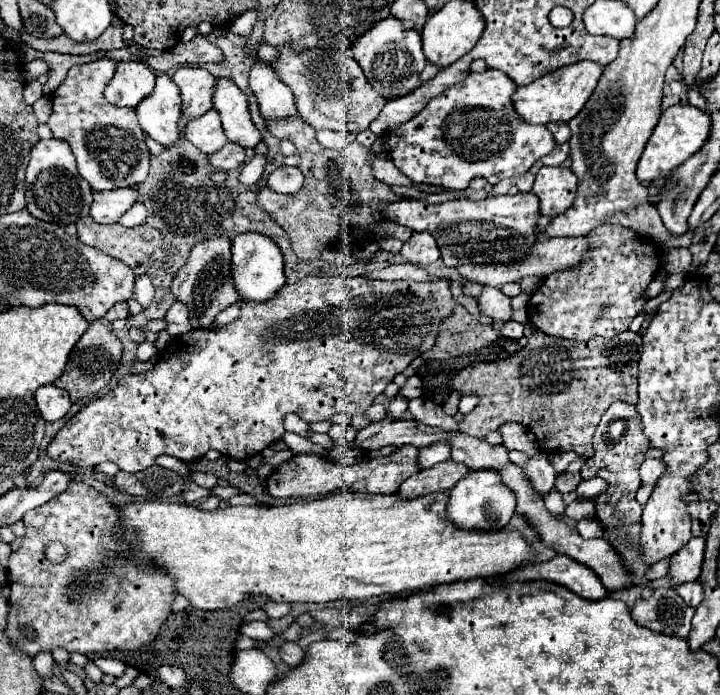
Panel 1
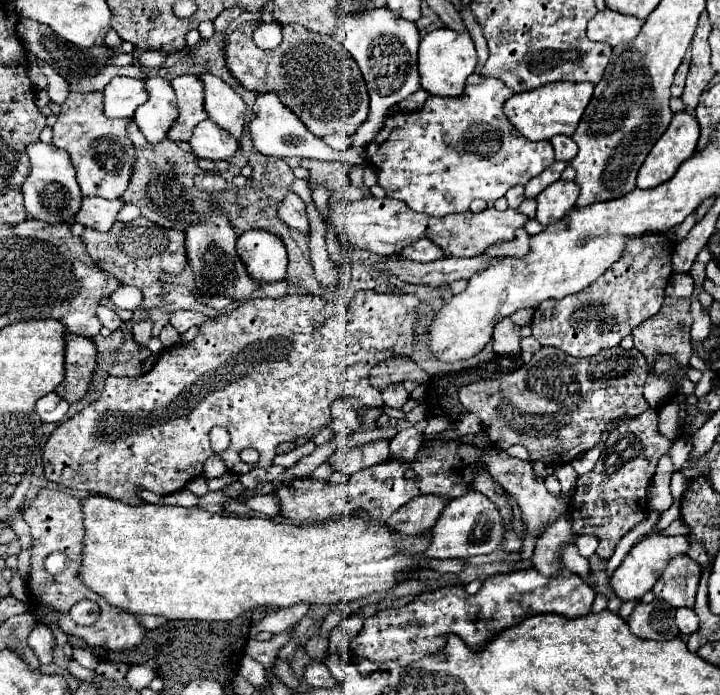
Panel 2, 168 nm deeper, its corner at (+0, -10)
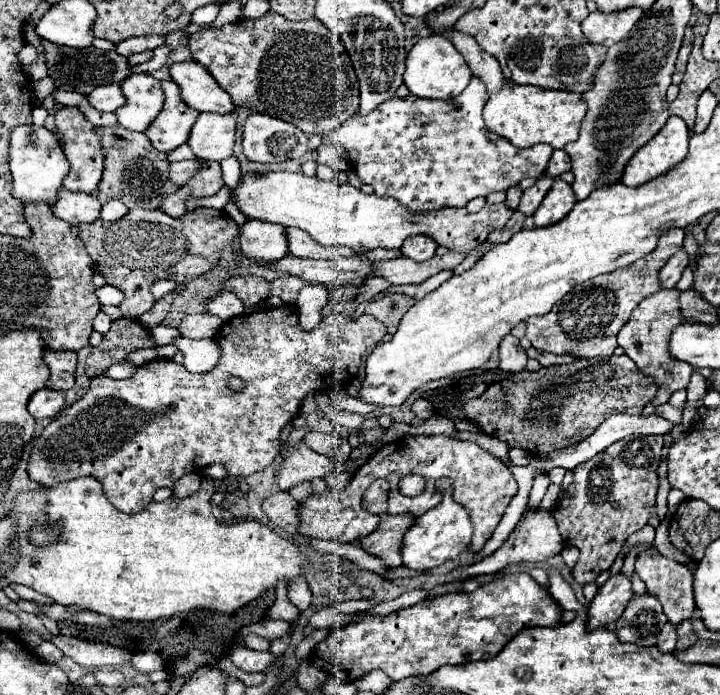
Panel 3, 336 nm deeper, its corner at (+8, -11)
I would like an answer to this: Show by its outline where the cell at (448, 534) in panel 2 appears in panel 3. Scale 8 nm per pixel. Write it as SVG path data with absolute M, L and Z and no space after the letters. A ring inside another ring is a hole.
M446 477L439 479L436 482L436 489L442 493L442 503L430 511L426 511L424 515L416 517L414 525L404 535L404 543L402 543L404 565L414 571L434 569L450 559L456 559L462 551L466 551L470 547L470 539L472 539L472 531L474 531L472 521L470 521L468 511L452 499L450 480Z

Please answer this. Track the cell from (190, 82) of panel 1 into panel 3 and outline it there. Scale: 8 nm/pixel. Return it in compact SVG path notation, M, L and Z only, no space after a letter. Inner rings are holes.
M172 79L162 81L162 89L166 95L164 107L152 121L152 127L148 127L146 135L158 151L170 153L172 149L188 141L190 129L200 113L182 101L180 87Z

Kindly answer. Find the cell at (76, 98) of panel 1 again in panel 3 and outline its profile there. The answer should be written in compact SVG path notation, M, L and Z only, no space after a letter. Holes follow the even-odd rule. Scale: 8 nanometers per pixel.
M62 107L54 115L56 119L56 137L62 141L62 151L70 161L70 173L64 179L64 187L68 191L96 193L102 173L104 173L104 147L96 127L86 119L86 115L78 107Z

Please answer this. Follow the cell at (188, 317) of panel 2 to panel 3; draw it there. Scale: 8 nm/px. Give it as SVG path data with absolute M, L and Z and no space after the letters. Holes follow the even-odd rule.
M194 313L182 319L178 331L182 333L182 337L190 339L212 339L212 335L216 335L216 331L220 331L222 325L224 321L210 313Z

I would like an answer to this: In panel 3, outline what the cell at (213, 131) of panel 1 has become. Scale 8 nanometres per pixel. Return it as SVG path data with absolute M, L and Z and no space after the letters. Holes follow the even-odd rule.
M200 113L188 145L200 161L222 161L232 155L236 141L236 113L212 115Z

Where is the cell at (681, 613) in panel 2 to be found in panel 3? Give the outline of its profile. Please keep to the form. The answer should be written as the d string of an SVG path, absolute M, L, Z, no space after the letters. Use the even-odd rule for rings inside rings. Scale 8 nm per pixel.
M666 623L664 627L662 627L662 631L660 631L660 635L658 635L658 647L660 647L660 651L664 651L664 653L668 653L668 651L674 651L676 649L676 639L678 639L678 635L676 635L676 625L672 625L672 623Z

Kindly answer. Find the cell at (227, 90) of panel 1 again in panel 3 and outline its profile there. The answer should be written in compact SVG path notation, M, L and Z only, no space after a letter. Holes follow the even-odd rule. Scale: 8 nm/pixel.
M196 61L174 63L170 67L172 79L178 83L182 91L184 103L200 113L220 113L228 115L234 111L234 103L230 95L218 87L212 75Z

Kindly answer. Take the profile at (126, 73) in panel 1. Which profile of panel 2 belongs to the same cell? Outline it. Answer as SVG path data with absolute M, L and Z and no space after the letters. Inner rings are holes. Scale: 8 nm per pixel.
M118 76L104 88L104 114L108 118L132 118L136 108L146 100L144 80Z

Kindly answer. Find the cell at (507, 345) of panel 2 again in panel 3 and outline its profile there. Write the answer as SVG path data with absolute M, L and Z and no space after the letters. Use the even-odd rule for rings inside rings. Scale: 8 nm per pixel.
M504 335L504 339L500 341L500 369L502 371L522 371L526 367L526 351L520 347L520 341L512 335Z

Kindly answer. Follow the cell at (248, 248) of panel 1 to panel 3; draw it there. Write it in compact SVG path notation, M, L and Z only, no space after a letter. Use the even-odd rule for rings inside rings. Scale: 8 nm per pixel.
M250 219L240 227L240 253L242 257L268 265L288 255L286 229L268 221Z

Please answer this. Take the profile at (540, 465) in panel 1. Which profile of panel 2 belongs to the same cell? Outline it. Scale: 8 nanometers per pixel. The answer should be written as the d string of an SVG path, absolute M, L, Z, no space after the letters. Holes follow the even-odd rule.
M490 448L490 450L484 450L482 454L484 462L486 462L486 470L490 472L490 476L500 482L500 486L512 494L518 502L518 508L520 508L520 520L524 522L524 528L528 534L536 534L536 536L542 536L542 532L552 524L556 522L560 516L564 516L566 508L568 508L568 494L550 494L544 486L542 480L538 480L534 476L534 470L532 470L532 462L524 462L524 460L518 460L518 458L512 458L508 456L504 450L500 448Z

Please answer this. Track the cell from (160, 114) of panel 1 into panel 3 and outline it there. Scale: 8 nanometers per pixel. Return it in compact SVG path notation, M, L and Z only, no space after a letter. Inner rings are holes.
M148 73L132 75L124 79L122 91L128 101L124 107L120 107L120 111L116 111L118 123L124 129L144 133L164 105L164 91L160 81Z

